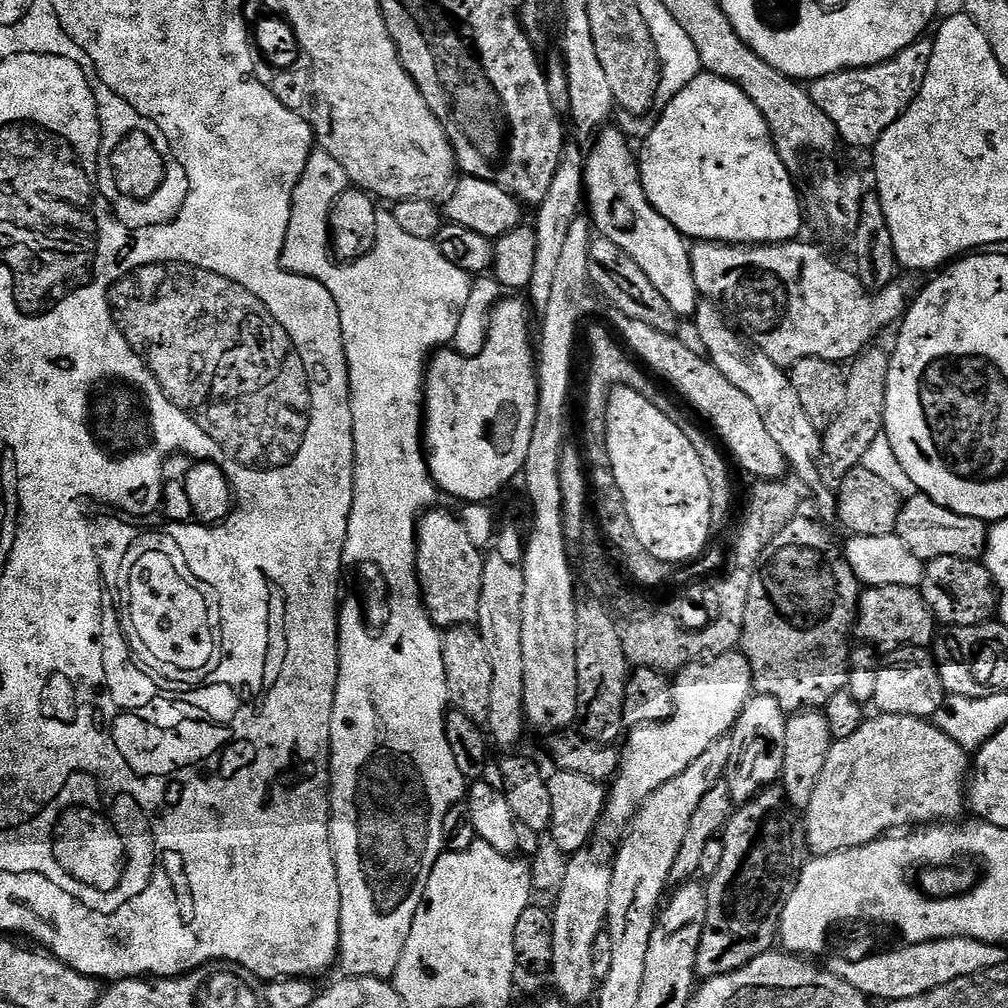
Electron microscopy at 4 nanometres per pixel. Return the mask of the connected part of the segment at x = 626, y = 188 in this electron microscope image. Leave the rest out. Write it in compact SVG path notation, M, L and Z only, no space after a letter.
M605 127L595 137L596 145L592 152L590 148L584 162L583 195L586 197L587 215L603 239L614 242L614 246L626 250L626 254L634 258L642 274L650 278L654 290L666 298L666 306L670 306L674 315L678 318L695 317L698 293L694 270L690 266L689 241L674 225L666 222L658 210L654 210L650 198L646 198L646 190L642 190L637 153L634 148L632 152L627 138L612 127Z

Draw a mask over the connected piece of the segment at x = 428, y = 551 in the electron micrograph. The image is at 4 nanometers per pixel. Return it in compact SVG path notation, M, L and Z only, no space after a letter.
M436 506L419 517L416 525L416 578L420 581L420 594L432 623L441 630L476 623L484 565L484 556L476 547L477 541L470 538L459 515L451 516Z

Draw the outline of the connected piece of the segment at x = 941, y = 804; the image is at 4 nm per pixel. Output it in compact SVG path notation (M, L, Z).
M907 714L879 715L874 717L873 720L872 717L865 719L864 725L858 730L854 730L854 734L850 734L850 738L842 738L835 741L830 754L826 758L826 766L822 766L822 774L816 779L814 794L810 798L806 815L802 820L806 837L806 848L813 857L829 856L835 852L857 848L863 844L879 840L881 836L895 833L897 830L908 830L913 826L927 826L937 822L956 822L965 815L963 812L966 812L966 781L970 776L969 753L965 752L962 746L958 746L958 742L954 742L954 738L942 734L942 730L938 730L931 719L909 716Z

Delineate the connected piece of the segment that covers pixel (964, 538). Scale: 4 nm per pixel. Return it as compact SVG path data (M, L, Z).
M917 494L901 503L894 535L906 542L906 546L918 559L927 562L947 556L979 557L988 542L988 530L989 525L985 521L954 514L954 510L938 506L938 502L930 497Z

